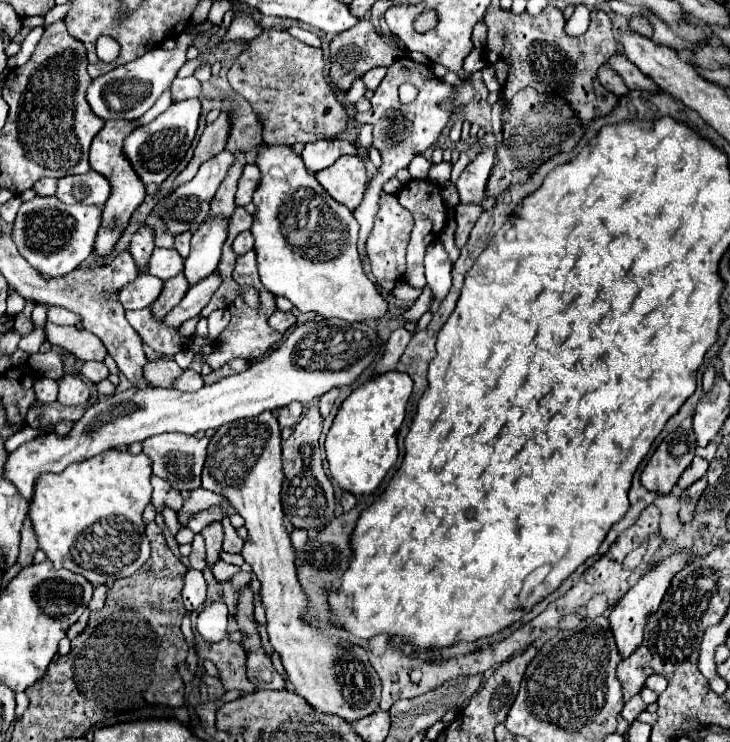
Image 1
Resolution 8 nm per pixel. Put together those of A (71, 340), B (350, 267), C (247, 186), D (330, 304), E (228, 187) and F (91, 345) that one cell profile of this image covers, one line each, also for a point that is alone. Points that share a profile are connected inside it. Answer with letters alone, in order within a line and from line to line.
A F
B D
C
E

